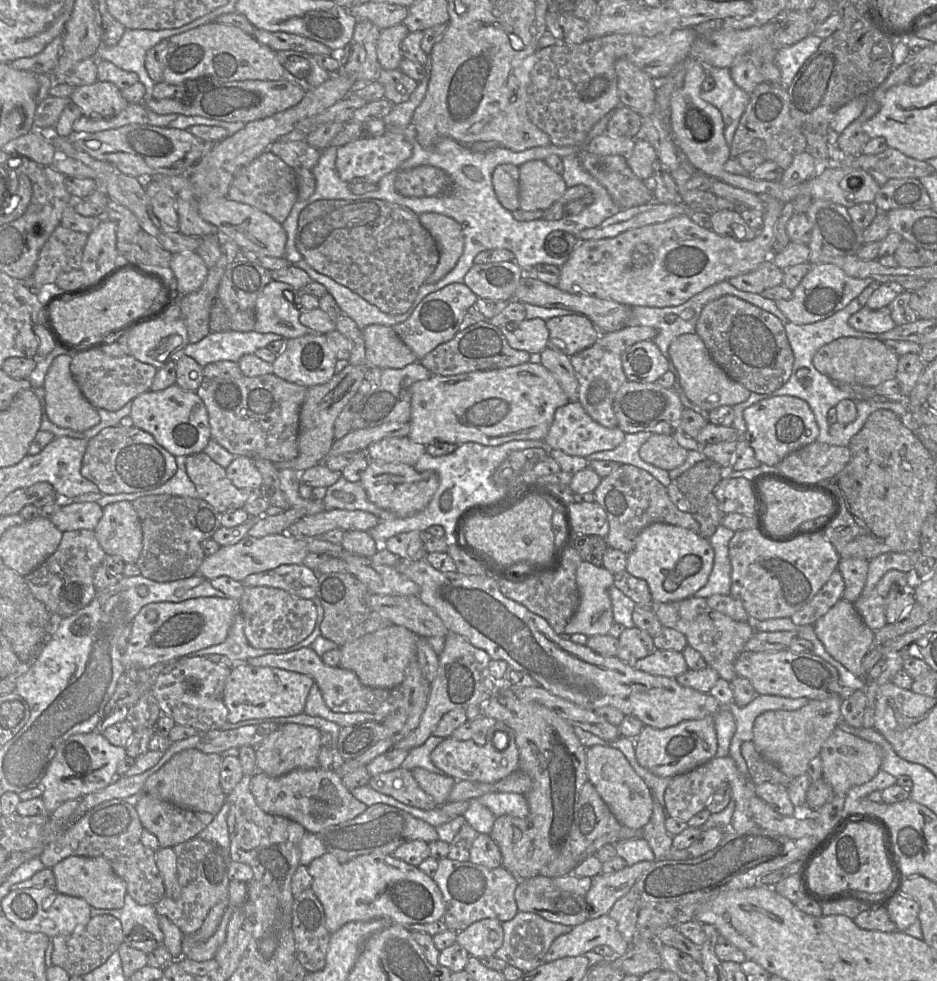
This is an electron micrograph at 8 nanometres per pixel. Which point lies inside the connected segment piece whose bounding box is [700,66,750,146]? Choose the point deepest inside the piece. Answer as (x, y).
(731, 100)

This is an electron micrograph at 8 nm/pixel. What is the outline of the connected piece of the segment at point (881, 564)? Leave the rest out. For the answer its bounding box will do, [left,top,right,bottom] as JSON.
[862,552,920,595]

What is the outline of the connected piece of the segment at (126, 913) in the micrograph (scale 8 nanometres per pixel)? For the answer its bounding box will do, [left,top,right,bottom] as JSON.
[91,893,164,945]

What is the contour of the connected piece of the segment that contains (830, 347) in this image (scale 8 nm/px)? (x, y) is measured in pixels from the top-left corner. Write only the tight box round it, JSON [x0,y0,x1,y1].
[812,337,899,387]

